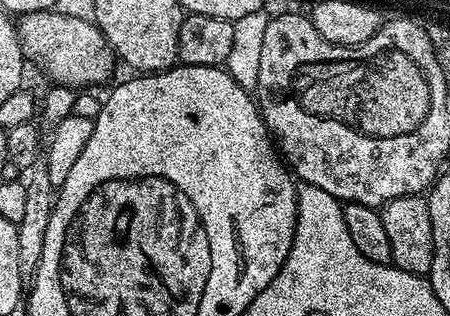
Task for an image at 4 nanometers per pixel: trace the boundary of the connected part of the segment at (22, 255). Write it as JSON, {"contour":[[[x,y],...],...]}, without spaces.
{"contour":[[[56,84],[48,87],[49,95],[46,96],[45,102],[43,98],[43,109],[39,114],[39,149],[35,155],[34,162],[21,171],[21,181],[27,188],[26,205],[23,211],[23,217],[17,223],[17,231],[19,232],[19,272],[23,280],[32,279],[36,274],[39,260],[42,259],[44,237],[47,232],[47,223],[50,220],[53,204],[56,197],[56,187],[51,184],[48,175],[48,149],[51,148],[51,136],[53,130],[59,124],[59,120],[63,120],[67,114],[74,113],[77,98],[72,89],[68,86],[58,86]]]}

